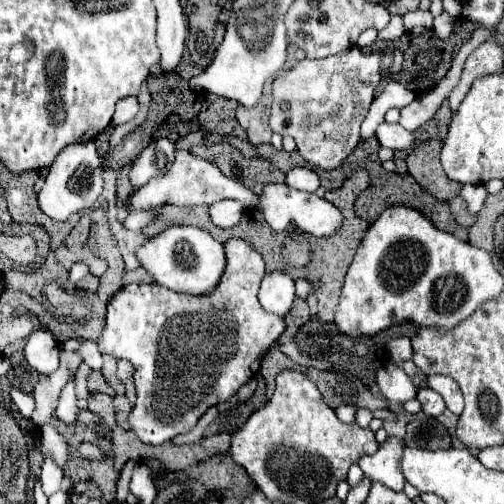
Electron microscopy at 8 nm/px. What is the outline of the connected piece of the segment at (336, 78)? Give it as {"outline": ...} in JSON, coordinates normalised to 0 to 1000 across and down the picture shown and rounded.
{"outline":[[[696,93],[645,117],[601,117],[542,161],[542,208],[538,208],[538,256],[554,268],[577,268],[589,284],[589,300],[601,315],[633,335],[665,335],[712,284],[712,252],[744,192],[744,173],[756,165],[756,109],[720,105],[712,93]]]}

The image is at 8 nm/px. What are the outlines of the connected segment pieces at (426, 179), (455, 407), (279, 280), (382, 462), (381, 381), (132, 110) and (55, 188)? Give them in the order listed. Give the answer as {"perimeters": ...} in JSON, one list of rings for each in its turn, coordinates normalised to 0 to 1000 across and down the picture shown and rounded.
{"perimeters":[[[[875,280],[839,284],[812,304],[808,327],[812,327],[812,343],[851,387],[867,391],[871,399],[887,399],[887,391],[911,387],[915,367],[903,367],[879,343],[871,300],[875,300]]],[[[855,744],[851,748],[851,768],[863,772],[887,800],[887,812],[899,819],[899,823],[915,823],[919,819],[919,784],[915,784],[915,772],[911,764],[883,748],[883,744]]],[[[546,534],[542,542],[530,542],[518,562],[514,593],[530,617],[538,617],[554,629],[565,629],[577,613],[581,593],[585,593],[581,550],[565,538],[554,538],[554,534]]],[[[768,863],[760,879],[752,879],[752,899],[720,903],[712,927],[736,954],[760,954],[780,974],[800,974],[804,942],[792,927],[800,907],[800,875],[784,863]]],[[[780,716],[752,728],[744,756],[748,756],[760,788],[776,804],[796,804],[796,800],[804,800],[812,792],[823,792],[823,784],[827,784],[815,752],[808,748],[808,740]]],[[[244,192],[244,196],[236,196],[228,228],[224,228],[224,244],[228,248],[244,248],[244,244],[260,240],[268,232],[272,216],[276,216],[272,192]]],[[[185,280],[133,288],[113,308],[109,323],[101,327],[101,335],[89,351],[89,367],[77,383],[77,411],[85,415],[89,427],[97,427],[101,435],[113,435],[113,438],[129,438],[137,427],[185,411],[185,403],[192,399],[192,391],[200,387],[200,375],[204,375],[200,339],[204,339],[204,319],[192,304],[192,292]]]]}

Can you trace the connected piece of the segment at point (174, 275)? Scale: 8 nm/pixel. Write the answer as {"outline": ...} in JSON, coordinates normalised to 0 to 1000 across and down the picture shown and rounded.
{"outline":[[[331,450],[323,462],[280,486],[272,510],[308,550],[308,562],[371,585],[419,581],[446,538],[446,490],[395,450]]]}

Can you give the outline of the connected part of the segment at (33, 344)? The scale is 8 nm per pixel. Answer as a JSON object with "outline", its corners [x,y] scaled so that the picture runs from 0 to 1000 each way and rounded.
{"outline":[[[69,653],[50,685],[50,712],[73,740],[101,740],[117,728],[117,692],[101,657]]]}

